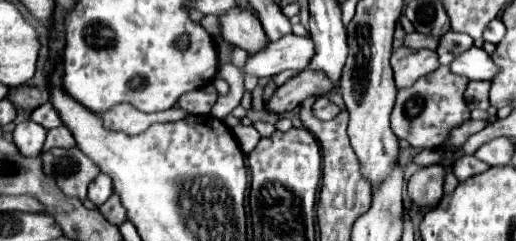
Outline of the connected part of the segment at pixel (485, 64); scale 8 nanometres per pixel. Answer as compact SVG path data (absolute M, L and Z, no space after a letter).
M469 48L457 60L453 60L451 70L459 76L467 76L469 80L493 80L493 76L499 72L491 56L483 48Z

